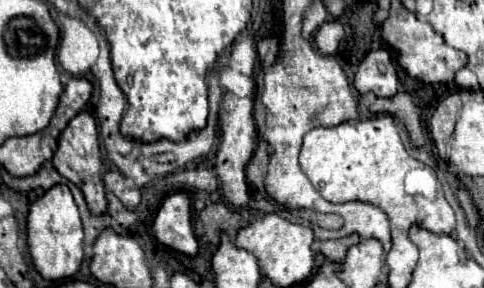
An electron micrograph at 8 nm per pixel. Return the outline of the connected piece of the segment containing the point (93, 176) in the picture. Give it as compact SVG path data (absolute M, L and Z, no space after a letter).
M80 112L74 120L70 120L70 124L68 124L68 126L64 128L64 132L60 134L58 150L54 152L54 158L52 158L52 160L54 160L56 170L58 170L64 178L68 178L70 182L74 182L74 184L84 192L88 210L90 210L94 216L104 214L106 208L108 208L108 202L106 202L104 182L102 182L102 176L100 176L102 160L100 160L100 148L98 148L98 130L96 130L96 122L94 122L92 114Z

